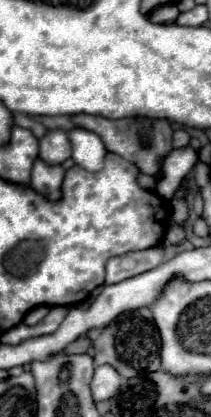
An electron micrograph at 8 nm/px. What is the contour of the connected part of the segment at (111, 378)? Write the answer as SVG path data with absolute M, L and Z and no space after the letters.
M100 365L96 367L96 373L94 373L94 379L92 379L92 397L94 401L106 401L110 397L114 397L114 393L118 391L120 387L120 381L122 377L108 365Z

